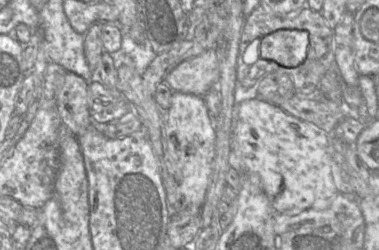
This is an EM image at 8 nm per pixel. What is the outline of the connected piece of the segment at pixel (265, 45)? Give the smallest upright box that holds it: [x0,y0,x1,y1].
[260,29,309,67]

